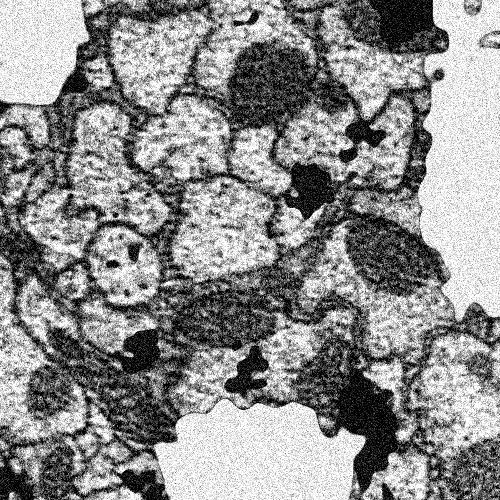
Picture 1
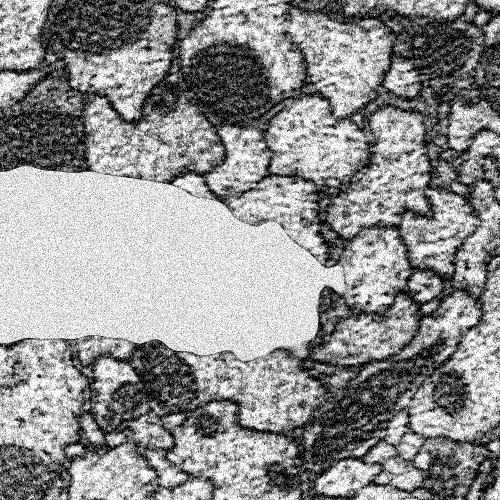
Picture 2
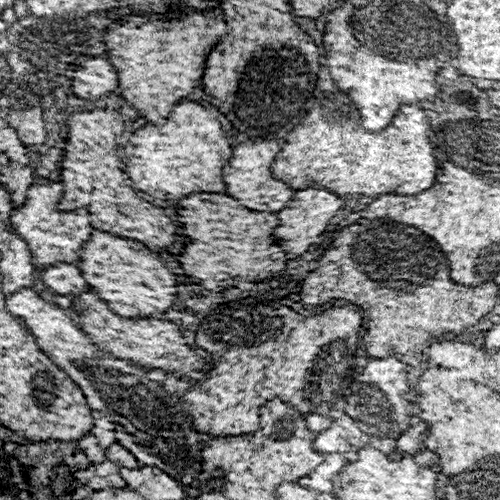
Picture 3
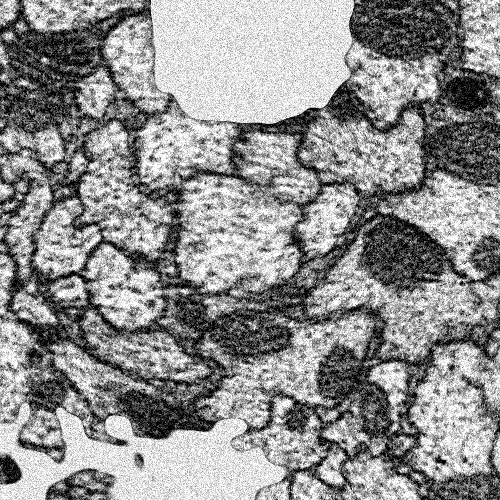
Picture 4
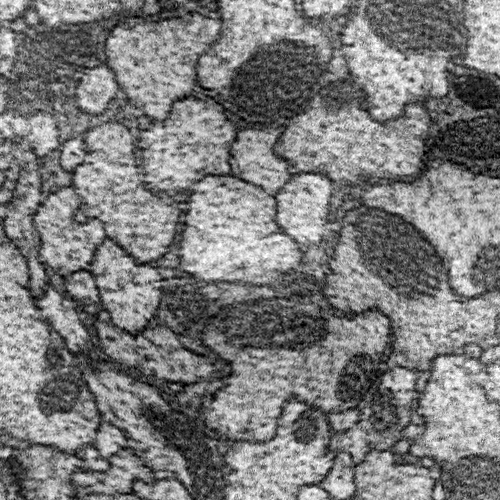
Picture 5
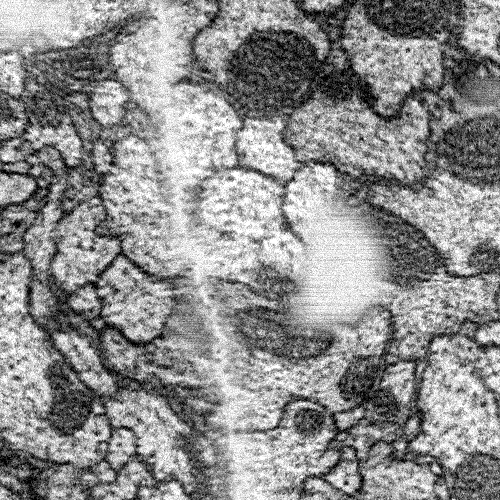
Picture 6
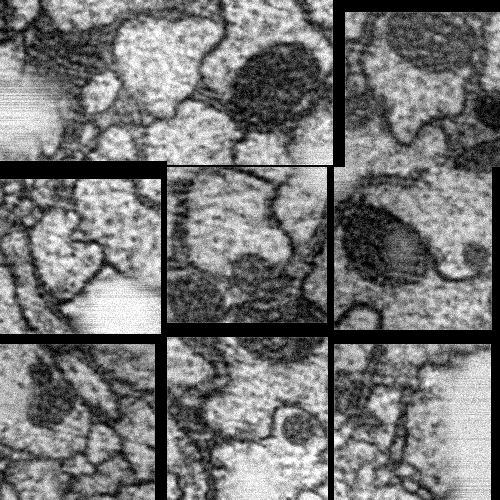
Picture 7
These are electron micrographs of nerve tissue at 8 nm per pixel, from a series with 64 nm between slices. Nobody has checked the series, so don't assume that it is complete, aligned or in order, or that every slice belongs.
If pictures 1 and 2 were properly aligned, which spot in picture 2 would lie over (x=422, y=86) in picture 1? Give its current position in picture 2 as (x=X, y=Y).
(x=77, y=86)

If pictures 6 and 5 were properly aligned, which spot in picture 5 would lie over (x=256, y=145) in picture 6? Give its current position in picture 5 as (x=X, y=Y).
(x=250, y=157)

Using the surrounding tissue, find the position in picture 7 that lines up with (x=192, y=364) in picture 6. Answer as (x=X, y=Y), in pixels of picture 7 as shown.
(x=181, y=360)

